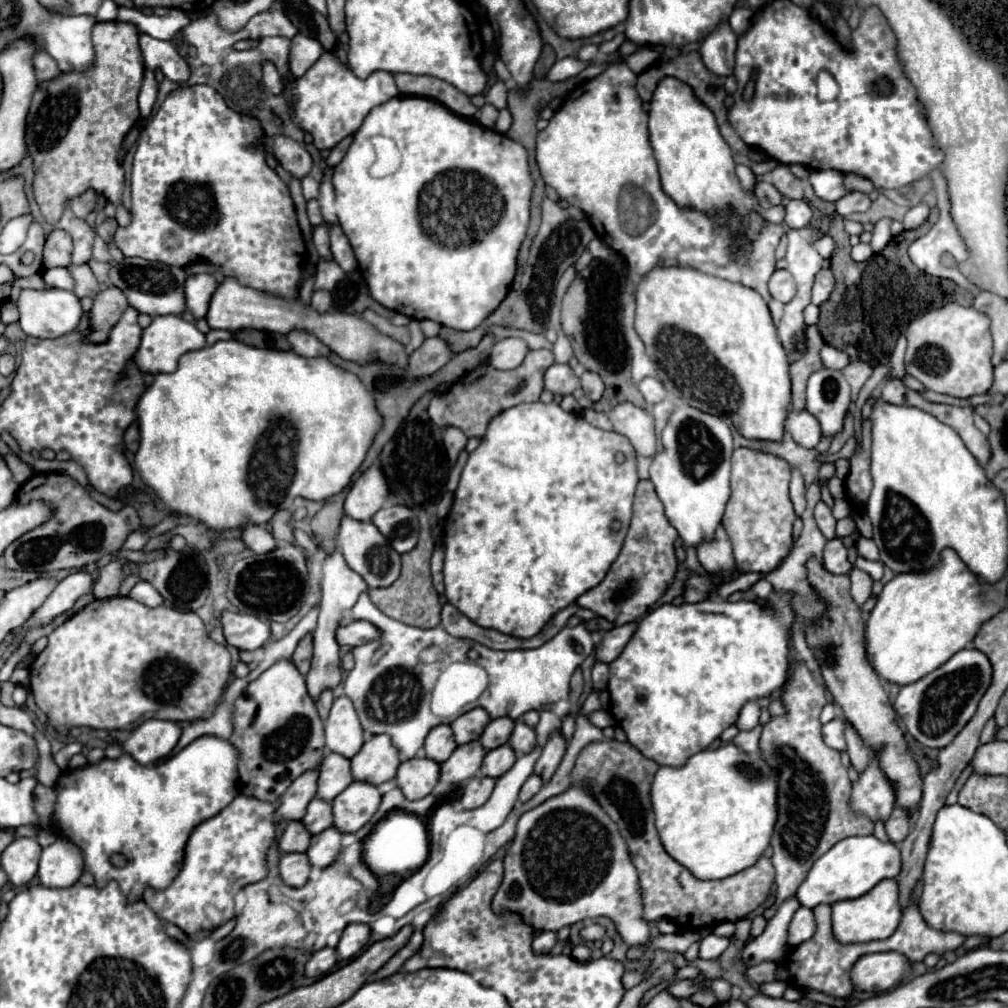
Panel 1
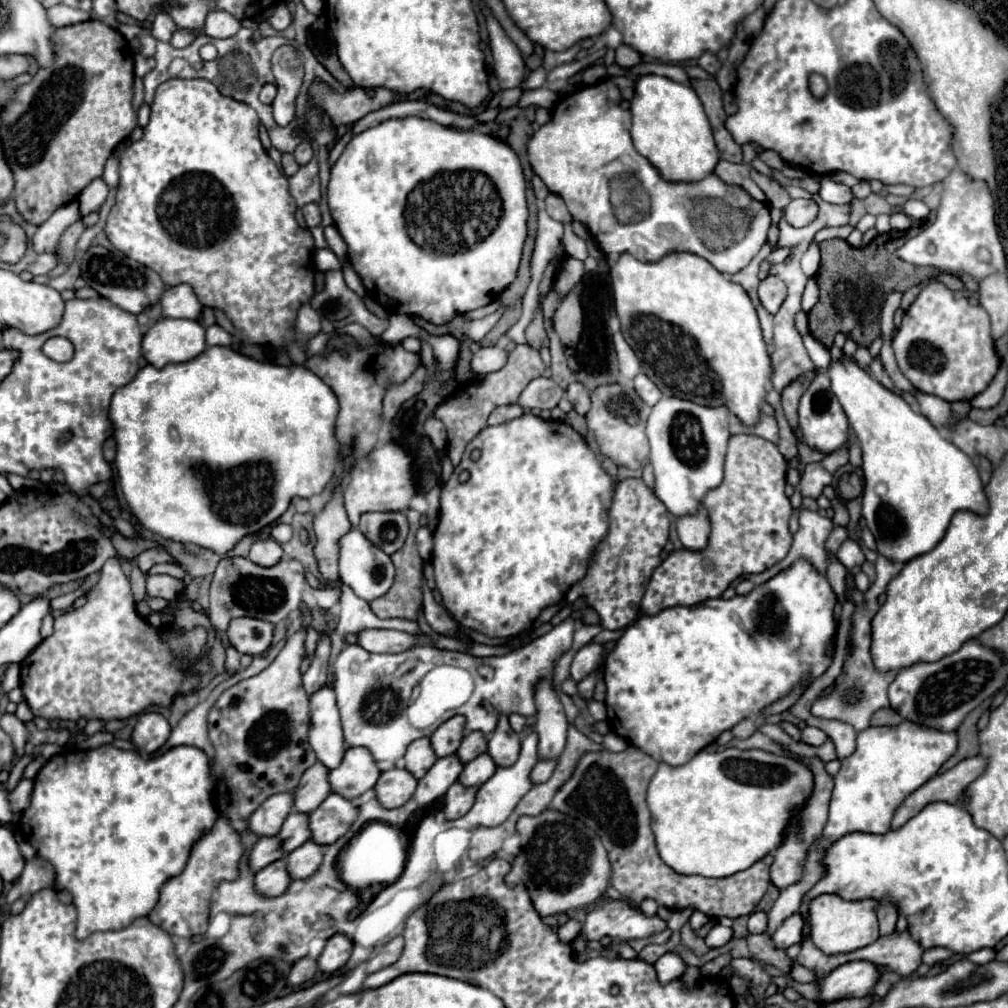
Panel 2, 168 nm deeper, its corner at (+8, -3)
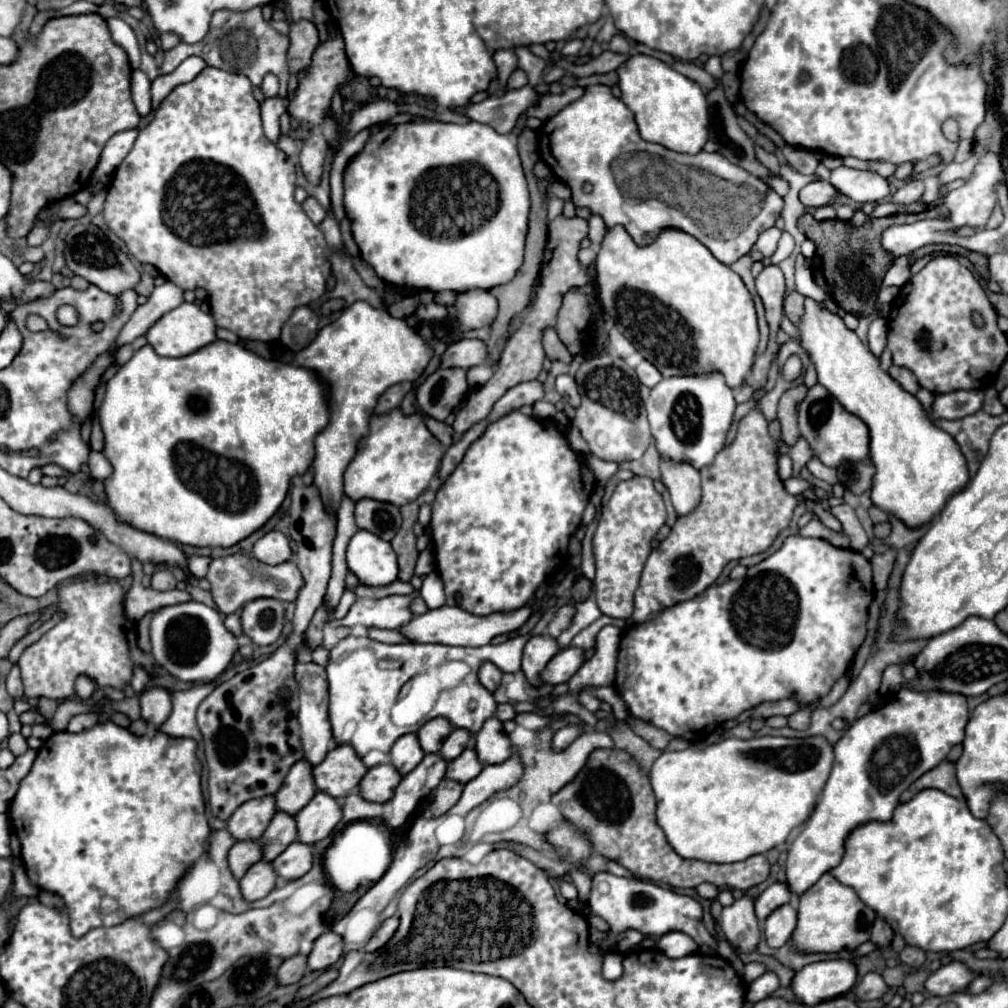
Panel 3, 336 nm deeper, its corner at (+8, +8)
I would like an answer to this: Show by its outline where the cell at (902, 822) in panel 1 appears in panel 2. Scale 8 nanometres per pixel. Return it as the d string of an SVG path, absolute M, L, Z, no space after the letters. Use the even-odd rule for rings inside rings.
M969 757L957 763L955 767L947 769L945 773L935 775L929 779L923 787L913 791L895 811L891 827L897 829L905 825L911 817L915 817L927 803L933 801L945 801L945 803L957 803L961 791L975 781L985 771L985 759L983 757Z

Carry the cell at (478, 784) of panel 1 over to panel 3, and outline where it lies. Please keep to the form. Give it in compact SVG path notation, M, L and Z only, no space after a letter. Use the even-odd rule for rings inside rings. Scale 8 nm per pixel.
M445 778L443 784L439 784L439 788L435 788L433 792L433 804L431 804L433 816L443 816L445 812L449 812L457 804L461 792L463 792L461 782Z

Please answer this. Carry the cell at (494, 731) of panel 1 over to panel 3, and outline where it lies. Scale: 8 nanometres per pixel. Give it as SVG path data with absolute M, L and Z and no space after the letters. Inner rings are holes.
M455 728L451 732L451 736L443 742L443 748L441 748L441 754L445 760L455 760L473 740L471 740L471 732L465 730L465 728Z

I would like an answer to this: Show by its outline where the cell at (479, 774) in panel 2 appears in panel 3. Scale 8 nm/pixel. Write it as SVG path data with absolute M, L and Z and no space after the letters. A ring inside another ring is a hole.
M467 748L461 756L457 756L455 760L451 760L447 764L447 778L457 780L461 784L467 784L469 780L473 780L479 772L483 770L483 762L479 760L475 748Z

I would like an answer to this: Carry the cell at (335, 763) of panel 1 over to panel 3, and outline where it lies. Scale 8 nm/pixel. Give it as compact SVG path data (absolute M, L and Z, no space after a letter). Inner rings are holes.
M299 760L293 764L289 774L285 776L283 786L275 794L277 808L289 814L297 814L309 800L315 796L315 778L313 778L313 766L307 760Z

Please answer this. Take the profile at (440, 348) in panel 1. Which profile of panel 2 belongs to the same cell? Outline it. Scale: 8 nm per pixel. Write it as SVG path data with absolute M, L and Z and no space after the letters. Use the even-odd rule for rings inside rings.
M421 365L405 383L401 385L391 385L387 391L385 391L385 397L383 397L383 419L391 421L395 417L395 413L399 411L399 407L415 397L421 389L423 389L423 383L425 383L425 367Z

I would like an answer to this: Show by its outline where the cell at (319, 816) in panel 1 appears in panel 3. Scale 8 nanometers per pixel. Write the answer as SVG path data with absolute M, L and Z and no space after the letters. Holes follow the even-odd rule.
M277 812L259 840L263 846L263 860L275 860L295 840L297 840L295 818L287 812Z

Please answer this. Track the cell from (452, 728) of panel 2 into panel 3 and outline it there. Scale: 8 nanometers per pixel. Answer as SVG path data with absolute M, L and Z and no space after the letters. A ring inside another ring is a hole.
M433 718L423 724L423 728L417 732L419 744L425 752L439 752L443 746L443 740L451 734L453 726L447 718Z

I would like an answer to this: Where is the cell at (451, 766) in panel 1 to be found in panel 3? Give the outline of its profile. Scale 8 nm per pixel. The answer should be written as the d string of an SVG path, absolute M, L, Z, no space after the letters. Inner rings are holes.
M425 754L423 762L413 772L403 776L401 784L395 788L395 796L391 798L393 814L387 818L387 826L403 826L409 814L415 810L417 802L431 794L431 790L443 780L445 772L447 760L441 754Z

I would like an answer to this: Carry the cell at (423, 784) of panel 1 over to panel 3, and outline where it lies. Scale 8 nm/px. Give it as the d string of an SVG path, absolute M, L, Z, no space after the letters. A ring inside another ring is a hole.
M381 764L381 766L373 766L369 768L367 776L363 776L359 788L361 788L361 796L365 800L375 800L375 802L389 802L395 794L395 788L401 782L401 774L397 772L397 768L393 764Z

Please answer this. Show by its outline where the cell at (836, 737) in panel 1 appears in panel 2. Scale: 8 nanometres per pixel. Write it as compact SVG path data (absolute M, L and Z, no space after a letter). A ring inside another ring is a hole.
M803 727L801 729L801 741L807 743L807 745L819 747L819 745L825 743L825 739L827 739L827 735L821 729L817 729L817 727Z

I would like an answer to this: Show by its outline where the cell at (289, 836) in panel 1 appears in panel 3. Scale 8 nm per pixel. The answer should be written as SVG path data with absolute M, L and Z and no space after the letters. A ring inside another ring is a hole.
M243 840L237 842L229 852L229 866L235 874L235 878L241 878L255 862L263 858L261 844L257 840Z

